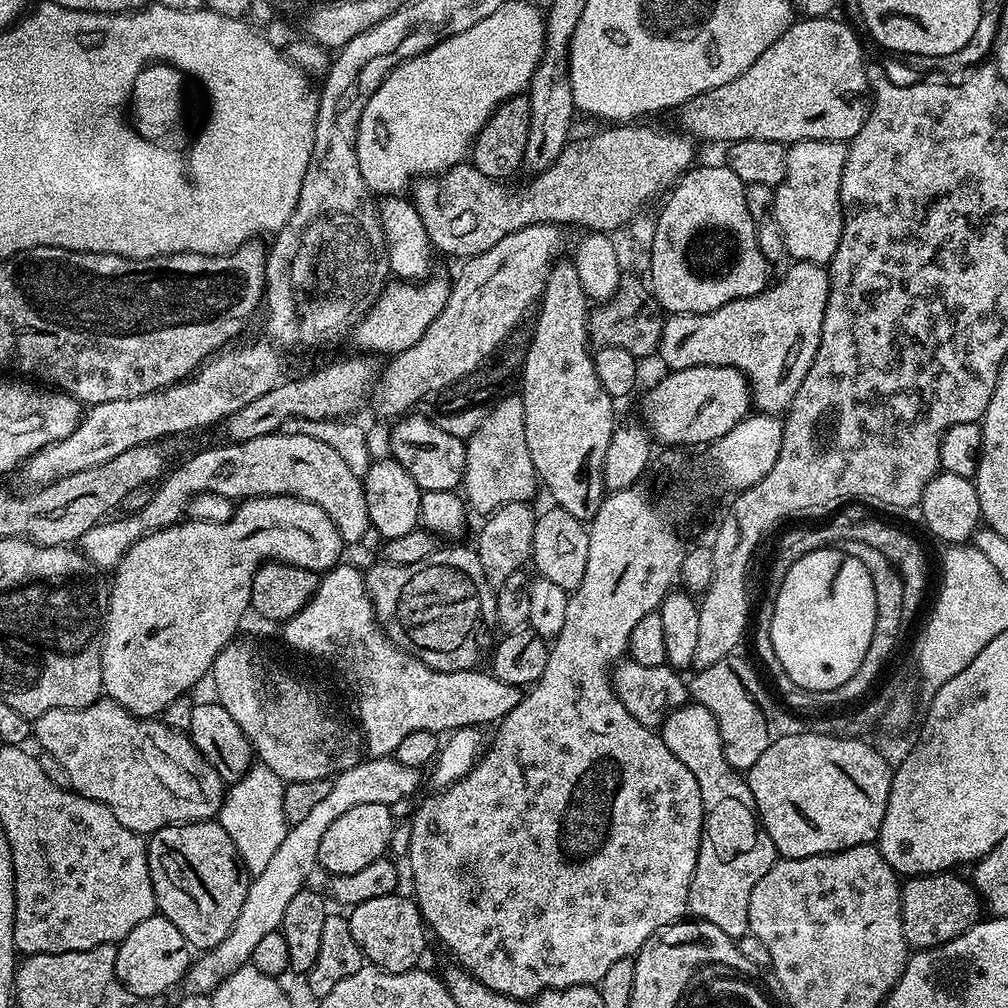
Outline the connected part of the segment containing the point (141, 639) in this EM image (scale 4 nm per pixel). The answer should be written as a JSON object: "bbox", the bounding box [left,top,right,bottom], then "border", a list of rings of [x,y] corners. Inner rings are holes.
{"bbox":[102,496,346,718],"border":[[[252,496],[248,500],[239,501],[235,505],[233,514],[229,520],[222,522],[221,524],[211,524],[210,522],[198,522],[197,520],[188,518],[183,522],[178,524],[171,524],[169,528],[159,528],[156,532],[147,532],[141,540],[134,542],[134,546],[130,546],[130,550],[126,550],[126,554],[121,558],[119,564],[116,565],[114,569],[114,575],[112,584],[110,580],[110,591],[108,592],[108,607],[106,609],[106,619],[104,622],[104,632],[106,635],[103,637],[104,649],[102,650],[102,682],[104,683],[103,695],[107,699],[118,702],[123,708],[132,712],[135,716],[141,718],[156,718],[159,717],[166,710],[166,706],[170,706],[170,702],[179,700],[181,698],[187,697],[189,695],[188,691],[199,682],[200,679],[207,677],[212,670],[213,662],[218,658],[218,654],[222,649],[227,646],[227,644],[233,643],[237,639],[236,631],[240,628],[240,623],[244,620],[244,615],[249,615],[250,609],[252,607],[252,599],[250,598],[250,586],[252,585],[252,579],[256,573],[256,569],[262,564],[269,562],[279,562],[282,564],[293,564],[294,566],[302,566],[302,570],[310,570],[311,572],[326,573],[330,569],[335,568],[337,564],[341,563],[342,557],[340,556],[346,551],[346,545],[344,539],[338,534],[338,526],[334,526],[334,522],[330,518],[330,514],[326,514],[326,510],[322,510],[322,506],[314,506],[314,502],[306,502],[305,500],[299,500],[293,496]]]}

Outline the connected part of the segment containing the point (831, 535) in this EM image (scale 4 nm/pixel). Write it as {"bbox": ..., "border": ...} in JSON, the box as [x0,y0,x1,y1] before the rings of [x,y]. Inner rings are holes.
{"bbox":[766,520,928,614],"border":[[[856,520],[853,524],[824,524],[821,528],[792,528],[780,536],[776,544],[776,553],[772,556],[772,565],[767,569],[766,576],[776,576],[776,580],[786,578],[786,570],[798,562],[806,554],[825,546],[843,545],[843,540],[849,540],[853,545],[858,542],[866,542],[874,546],[874,550],[882,550],[886,558],[898,570],[898,574],[904,583],[904,610],[912,614],[920,608],[924,600],[924,587],[928,584],[928,560],[924,557],[924,548],[908,532],[887,524],[884,520]]]}

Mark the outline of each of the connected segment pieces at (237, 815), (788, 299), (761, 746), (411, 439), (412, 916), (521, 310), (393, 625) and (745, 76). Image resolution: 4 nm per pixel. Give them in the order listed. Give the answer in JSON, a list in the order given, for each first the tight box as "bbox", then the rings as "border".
[{"bbox":[218,762,290,876],"border":[[[256,762],[241,780],[235,781],[224,793],[218,823],[226,830],[226,834],[230,834],[230,842],[238,846],[238,854],[252,876],[266,870],[270,858],[277,852],[278,846],[282,846],[282,838],[286,838],[288,833],[290,825],[282,810],[284,785],[285,781],[274,774],[274,770]]]},{"bbox":[658,262,828,413],"border":[[[792,262],[782,273],[784,277],[777,284],[776,281],[769,283],[758,294],[726,302],[726,306],[718,306],[718,310],[713,312],[669,315],[662,326],[658,349],[659,359],[664,359],[665,369],[693,368],[699,364],[739,368],[748,378],[757,413],[787,413],[794,394],[798,394],[798,386],[802,386],[802,378],[806,378],[806,370],[810,370],[814,362],[814,354],[818,354],[822,322],[828,305],[828,270],[823,264]]]},{"bbox":[687,654,774,770],"border":[[[733,654],[714,662],[714,666],[701,668],[693,680],[687,681],[691,699],[697,704],[706,706],[718,722],[722,738],[722,754],[730,762],[733,770],[747,770],[762,758],[763,752],[772,745],[774,739],[772,728],[768,725],[768,708],[772,700],[764,689],[756,672],[740,657]]]},{"bbox":[389,414,467,493],"border":[[[416,414],[405,415],[391,425],[389,434],[391,459],[398,461],[406,470],[406,474],[414,478],[421,493],[434,490],[456,492],[464,482],[464,467],[467,458],[465,441],[440,429],[435,419],[427,420],[424,416],[412,415]]]},{"bbox":[347,895,426,972],"border":[[[400,895],[370,898],[370,902],[357,904],[347,913],[350,934],[354,934],[365,961],[384,972],[411,972],[424,956],[426,925],[420,907],[415,899]]]},{"bbox":[370,224,564,418],"border":[[[531,224],[522,230],[514,230],[514,234],[506,234],[502,242],[490,246],[477,256],[469,256],[451,281],[450,298],[446,298],[446,306],[434,322],[430,322],[430,330],[410,346],[410,350],[402,350],[387,361],[384,373],[379,373],[370,393],[370,408],[380,418],[400,418],[405,415],[427,392],[438,394],[446,386],[458,382],[466,374],[470,374],[485,363],[501,347],[500,344],[520,324],[520,319],[528,312],[528,307],[535,305],[544,295],[544,287],[548,281],[548,272],[556,263],[564,248],[564,236],[559,224]]]},{"bbox":[364,547,496,672],"border":[[[470,547],[468,548],[444,548],[430,553],[426,558],[422,558],[422,562],[410,562],[409,564],[390,564],[387,562],[379,562],[372,569],[364,572],[364,585],[368,591],[368,597],[372,599],[372,609],[376,611],[376,622],[384,630],[385,636],[393,640],[399,648],[403,648],[405,652],[410,653],[414,658],[418,658],[426,666],[430,666],[435,672],[462,672],[472,670],[477,667],[476,664],[480,660],[480,651],[483,650],[484,644],[491,645],[494,640],[492,636],[492,628],[496,624],[496,594],[492,590],[486,576],[482,572],[482,563],[479,561],[477,553]]]},{"bbox":[675,18,870,146],"border":[[[800,18],[789,24],[788,29],[783,32],[778,39],[773,42],[766,50],[762,50],[762,54],[758,54],[754,66],[750,66],[742,74],[738,74],[738,78],[734,78],[730,82],[726,82],[726,86],[714,86],[714,90],[706,90],[699,92],[694,98],[690,98],[686,103],[680,105],[675,113],[679,131],[685,136],[692,137],[693,141],[709,140],[712,144],[721,144],[727,146],[736,140],[749,140],[750,138],[758,138],[766,142],[778,142],[785,146],[791,146],[802,142],[803,140],[839,140],[841,142],[850,142],[858,134],[858,130],[862,130],[862,126],[868,117],[870,107],[870,89],[868,86],[868,68],[864,64],[864,52],[860,49],[860,40],[856,37],[856,32],[848,24],[843,24],[840,20],[832,20],[833,18]]]}]

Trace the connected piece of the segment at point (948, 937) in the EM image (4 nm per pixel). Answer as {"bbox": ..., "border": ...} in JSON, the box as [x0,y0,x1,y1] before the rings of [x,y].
{"bbox":[900,871,982,949],"border":[[[951,871],[935,872],[933,876],[914,876],[903,881],[900,890],[902,930],[909,949],[937,948],[958,938],[981,919],[982,901],[967,879],[952,876]]]}

